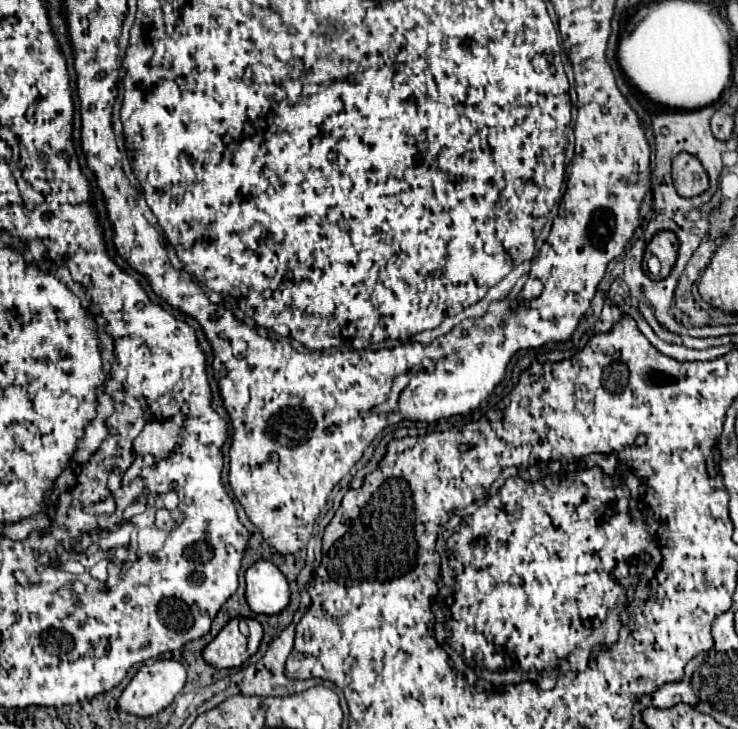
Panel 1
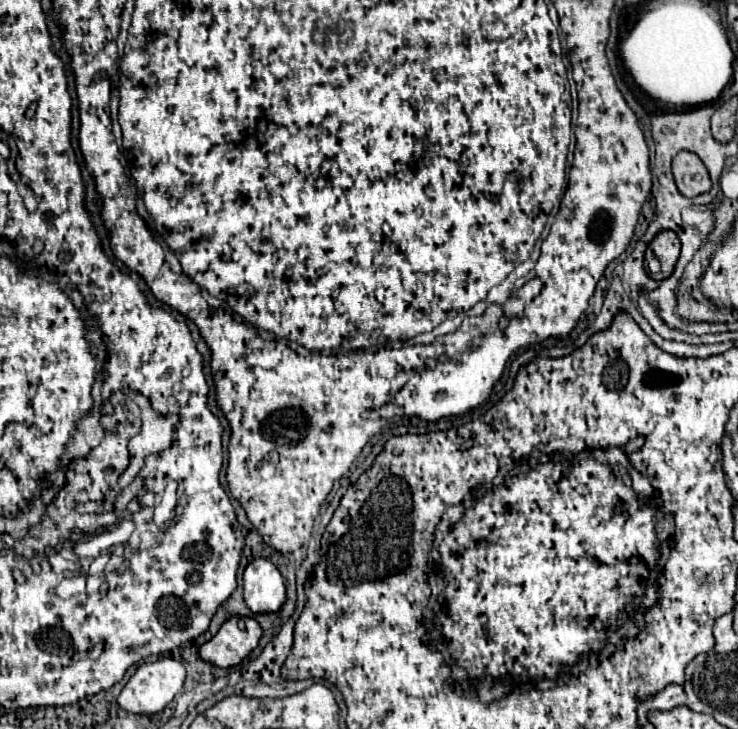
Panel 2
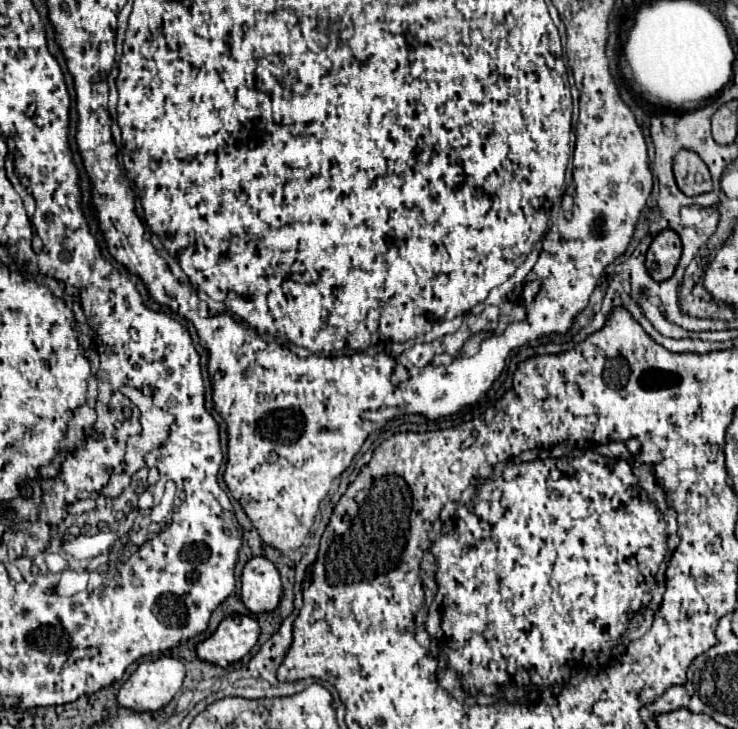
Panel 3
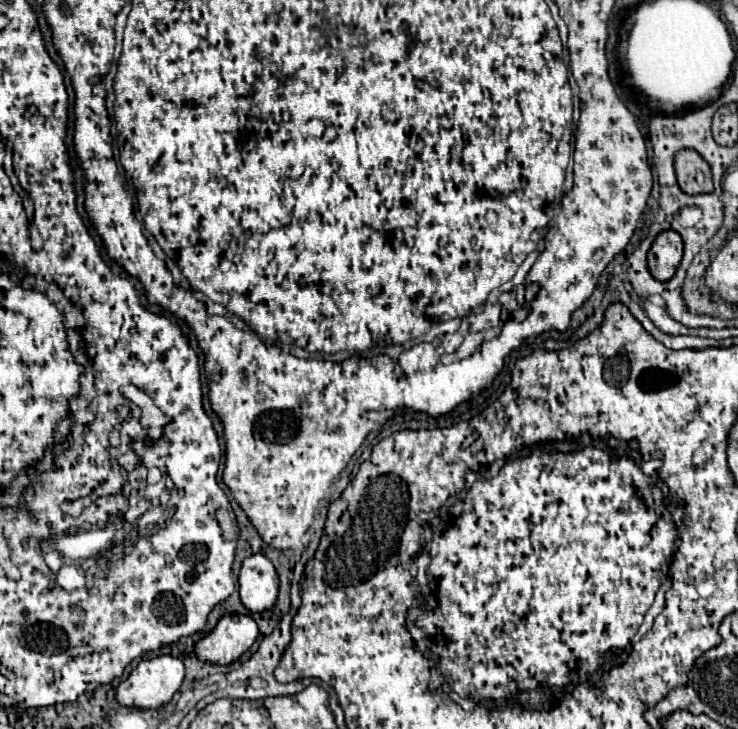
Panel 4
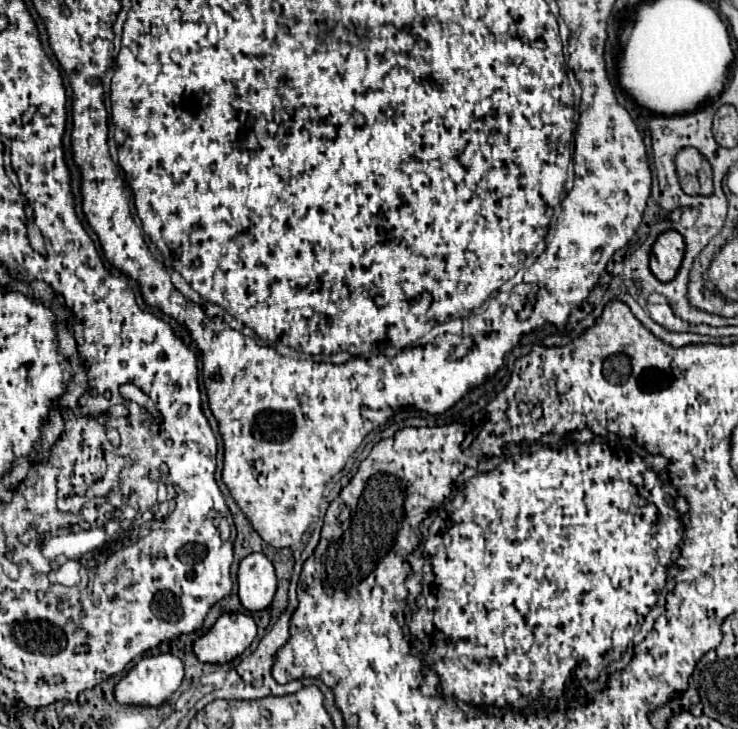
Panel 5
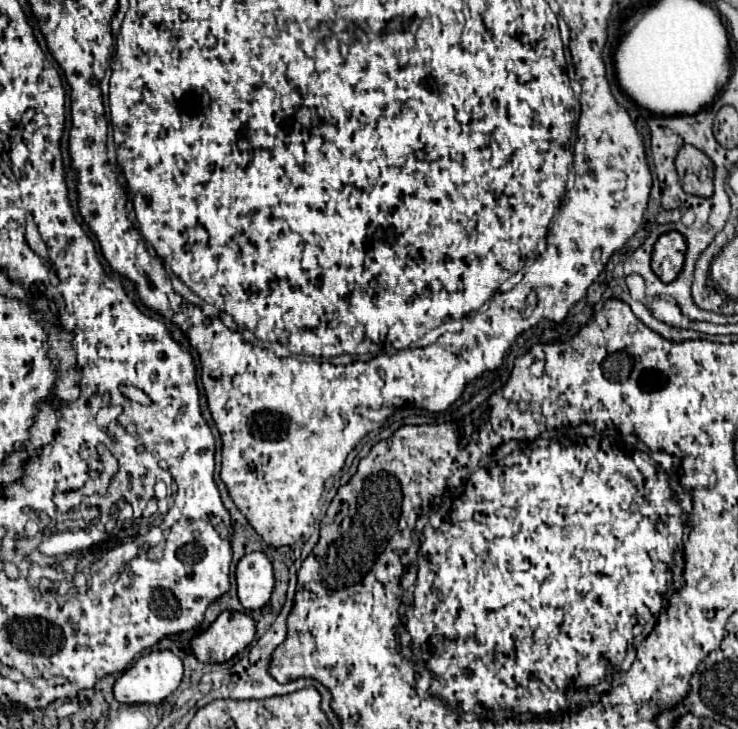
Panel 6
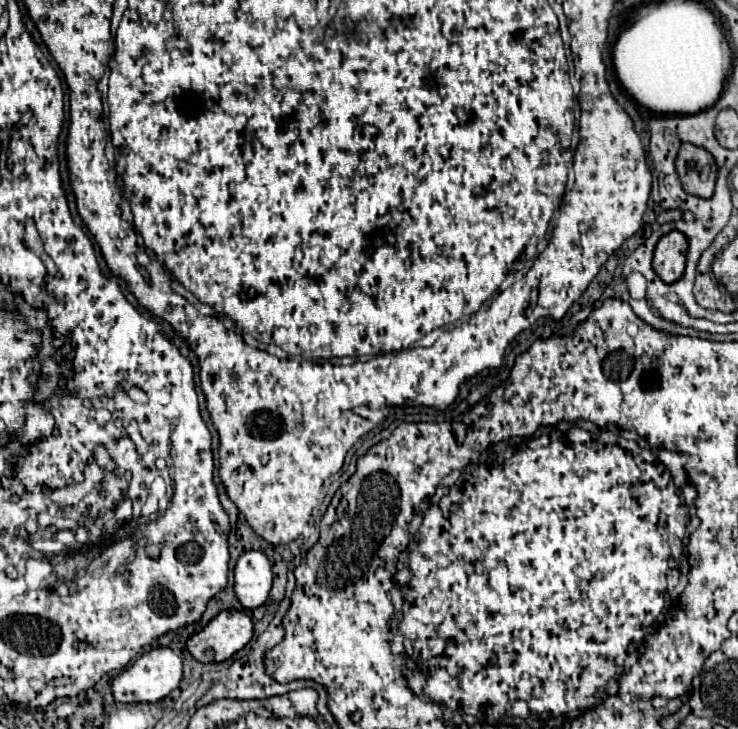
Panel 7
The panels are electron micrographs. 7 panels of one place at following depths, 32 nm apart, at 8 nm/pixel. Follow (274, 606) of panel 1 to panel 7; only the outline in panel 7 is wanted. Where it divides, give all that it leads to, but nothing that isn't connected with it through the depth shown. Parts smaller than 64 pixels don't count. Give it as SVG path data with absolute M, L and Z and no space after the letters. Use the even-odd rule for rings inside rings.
M248 550L234 564L234 592L244 608L258 608L266 602L272 586L272 568L260 550Z

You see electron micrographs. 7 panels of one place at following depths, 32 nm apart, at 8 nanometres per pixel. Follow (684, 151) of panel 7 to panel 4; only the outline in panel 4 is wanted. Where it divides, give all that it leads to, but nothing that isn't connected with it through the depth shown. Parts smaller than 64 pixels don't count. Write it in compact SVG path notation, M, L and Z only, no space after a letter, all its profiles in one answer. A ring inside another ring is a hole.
M692 148L680 150L674 158L674 168L678 184L686 194L710 194L712 192L712 172L708 162Z

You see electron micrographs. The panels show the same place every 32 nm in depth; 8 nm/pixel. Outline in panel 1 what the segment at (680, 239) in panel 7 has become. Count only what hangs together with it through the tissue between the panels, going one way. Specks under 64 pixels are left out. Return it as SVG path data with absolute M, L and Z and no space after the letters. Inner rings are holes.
M658 232L658 234L650 240L650 244L648 244L644 260L648 260L650 256L656 256L656 258L660 260L662 270L660 270L660 274L656 274L656 276L650 274L650 272L646 272L646 274L648 274L652 280L662 280L662 278L666 278L666 276L670 274L676 258L678 258L678 238L676 238L676 234L674 234L674 232Z

